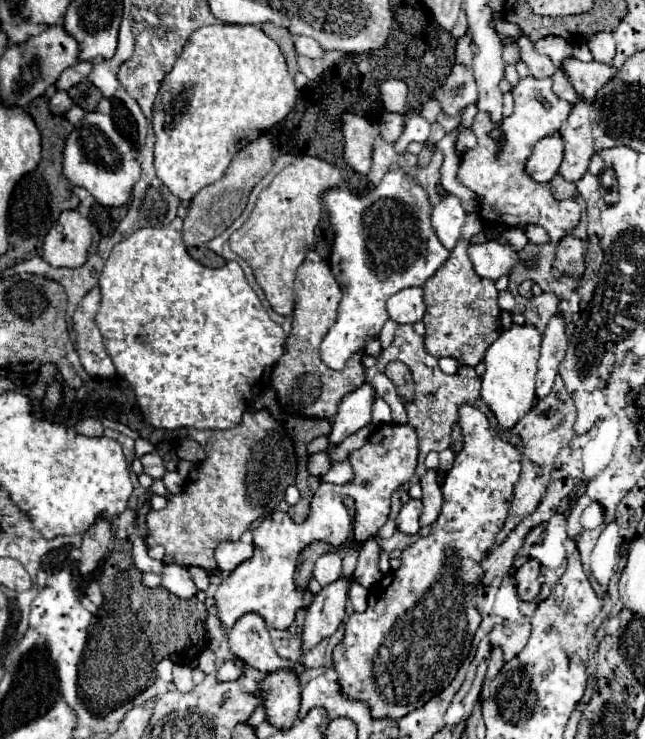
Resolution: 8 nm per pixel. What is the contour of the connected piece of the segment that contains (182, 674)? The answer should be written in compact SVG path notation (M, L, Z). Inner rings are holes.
M175 666L173 670L173 684L177 686L177 690L181 692L191 692L195 688L193 680L191 680L191 668L189 666Z

